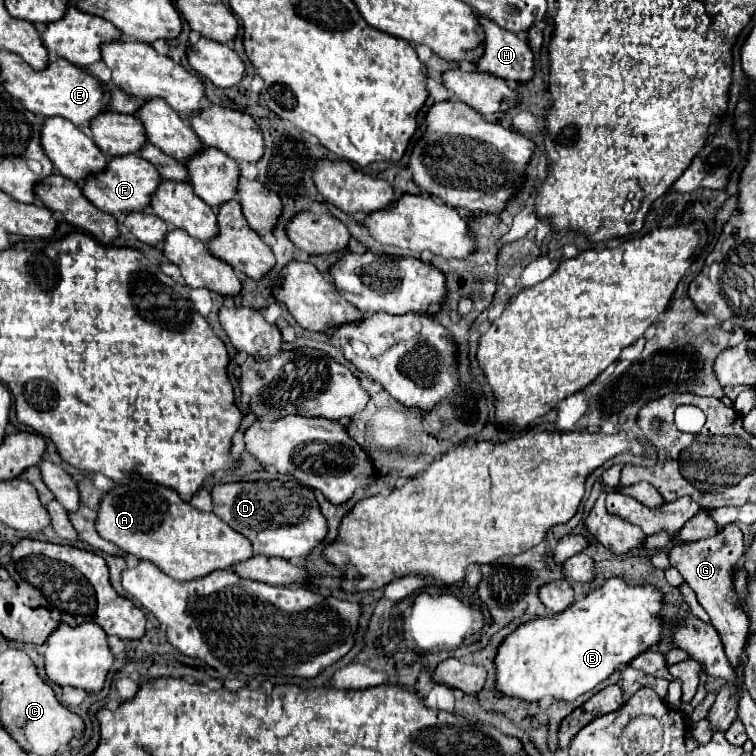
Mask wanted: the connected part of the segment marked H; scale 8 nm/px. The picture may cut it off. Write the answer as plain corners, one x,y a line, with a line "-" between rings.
481,18
481,26
485,30
485,54
477,62
477,68
507,82
531,82
535,76
535,64
527,40
499,28
487,18

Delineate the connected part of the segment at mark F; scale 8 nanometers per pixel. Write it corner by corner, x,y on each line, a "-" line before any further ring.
131,154
131,156
119,156
111,158
107,164
107,170
101,174
89,176
83,184
83,194
101,210
107,214
129,214
129,212
141,212
149,206
151,196
155,194
157,186
161,182
161,176
153,164
149,164
145,158

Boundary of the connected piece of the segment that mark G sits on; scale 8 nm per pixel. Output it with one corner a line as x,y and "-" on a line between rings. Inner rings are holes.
727,524
725,530
719,530
715,536
703,538
699,542
677,544
669,552
671,566
675,566
685,578
685,582
693,588
693,592
697,594
697,602
705,608
713,628
719,632
725,654
731,660
733,668
735,664
739,664
747,640
747,612
739,596
735,596
737,592
733,586
733,574
741,566
744,554
744,536
737,524

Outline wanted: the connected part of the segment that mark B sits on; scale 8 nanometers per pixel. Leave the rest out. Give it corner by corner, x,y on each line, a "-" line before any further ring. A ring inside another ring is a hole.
609,578
601,588
591,590
583,600
573,602
565,612
555,614
555,616
545,616
545,618
531,620
531,622
519,626
513,634
509,634
509,636
503,640
503,644
499,646
499,654
495,656
497,688
499,688
503,694
507,694
507,696
521,698
521,700
527,700
527,702
537,702
537,700
541,700
543,696
555,696
555,698
559,698
559,700
575,700
577,696
581,696
581,694
593,690
599,682
607,680
615,670
627,666
635,656
639,656
641,652
645,652
645,650
649,650
651,646
659,644
661,634
663,634
663,626
665,626
665,620
663,620
663,616
661,616
661,610
663,610
663,592
661,592
661,588
651,586
651,584
647,584
647,586
629,586
629,584
625,584
621,578

